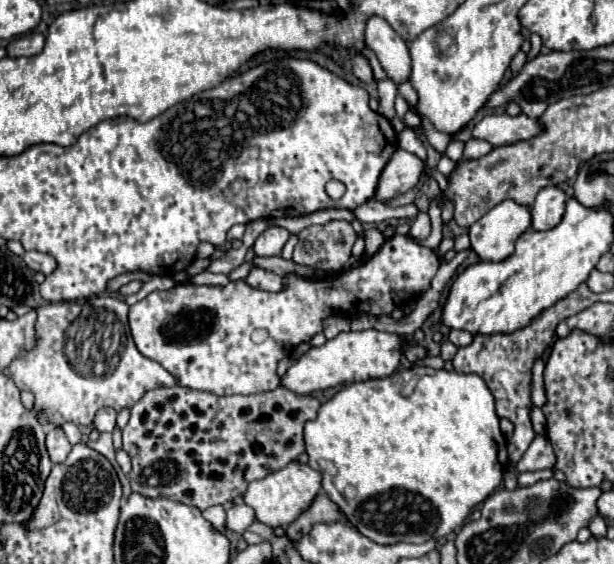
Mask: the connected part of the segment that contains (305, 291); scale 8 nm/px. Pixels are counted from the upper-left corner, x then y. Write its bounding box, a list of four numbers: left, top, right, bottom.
[128,234,440,396]

